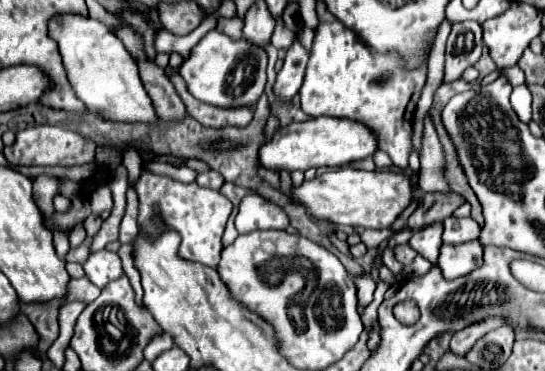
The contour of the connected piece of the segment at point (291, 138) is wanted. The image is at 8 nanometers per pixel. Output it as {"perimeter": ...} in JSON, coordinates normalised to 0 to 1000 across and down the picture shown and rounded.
{"perimeter":[[[571,318],[563,329],[530,334],[512,345],[497,383],[483,388],[475,404],[475,437],[497,458],[563,458],[589,447],[633,447],[640,437],[659,437],[692,410],[692,367],[662,329],[637,318]]]}

